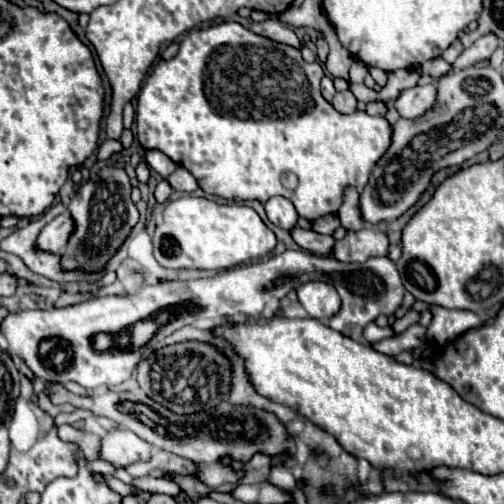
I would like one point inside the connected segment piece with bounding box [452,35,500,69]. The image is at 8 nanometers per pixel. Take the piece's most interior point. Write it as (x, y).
(480, 51)

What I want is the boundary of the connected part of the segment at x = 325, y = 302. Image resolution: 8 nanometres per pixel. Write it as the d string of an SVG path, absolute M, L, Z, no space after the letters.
M310 281L296 289L298 301L308 311L310 317L318 321L328 321L340 309L340 295L328 283Z

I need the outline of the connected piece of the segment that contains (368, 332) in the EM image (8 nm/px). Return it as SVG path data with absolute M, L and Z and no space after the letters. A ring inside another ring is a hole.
M370 323L370 325L364 329L364 339L366 339L368 343L378 343L378 341L382 341L382 339L386 339L386 337L394 337L394 335L396 335L396 333L394 333L392 327L382 329L382 327L378 327L376 323Z

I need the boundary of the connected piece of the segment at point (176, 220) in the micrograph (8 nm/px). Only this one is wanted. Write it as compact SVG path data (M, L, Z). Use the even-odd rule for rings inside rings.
M180 197L170 201L164 207L162 223L154 231L154 257L156 261L166 269L214 269L224 271L232 269L240 263L246 263L250 259L260 259L268 255L276 245L276 235L264 225L260 215L246 205L228 205L228 203L216 203L202 197Z

